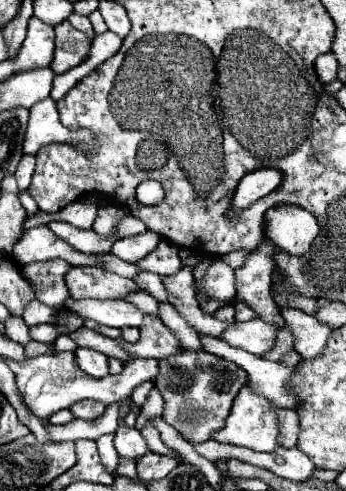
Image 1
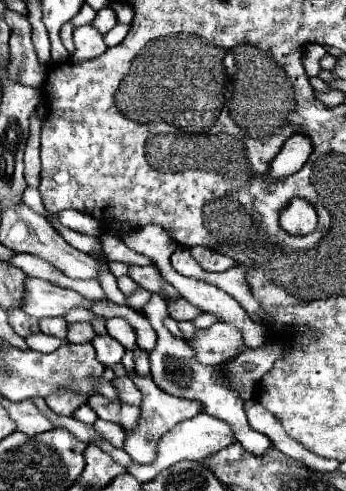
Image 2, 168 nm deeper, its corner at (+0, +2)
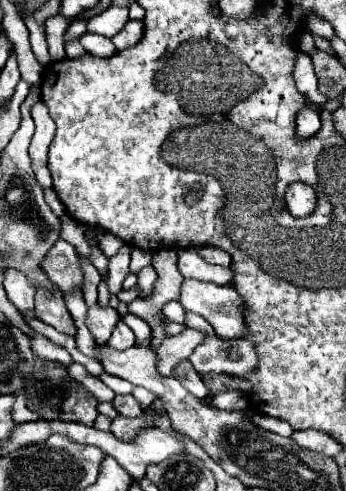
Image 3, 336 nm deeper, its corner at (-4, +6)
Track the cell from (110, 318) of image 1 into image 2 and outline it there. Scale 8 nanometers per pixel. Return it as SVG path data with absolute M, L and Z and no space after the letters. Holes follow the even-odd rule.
M30 276L26 278L26 306L22 308L26 314L40 320L46 316L64 316L76 306L90 308L92 300L80 296L74 290L60 288L48 280Z

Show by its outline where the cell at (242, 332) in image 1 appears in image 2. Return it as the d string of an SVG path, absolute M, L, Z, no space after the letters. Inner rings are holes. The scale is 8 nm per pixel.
M216 322L206 330L196 330L194 338L188 340L194 346L196 358L202 364L222 364L232 360L242 344L242 334L232 324Z

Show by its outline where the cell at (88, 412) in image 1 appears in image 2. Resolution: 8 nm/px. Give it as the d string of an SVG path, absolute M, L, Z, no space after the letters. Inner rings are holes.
M94 394L94 398L88 400L88 406L98 414L102 420L110 420L114 424L120 424L122 428L134 428L140 416L138 406L130 406L124 402L110 402L102 394Z

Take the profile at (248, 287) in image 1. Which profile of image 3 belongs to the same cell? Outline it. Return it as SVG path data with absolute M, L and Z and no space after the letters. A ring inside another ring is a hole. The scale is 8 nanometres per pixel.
M196 248L178 250L178 270L184 278L198 278L214 284L232 284L234 272L226 266L206 262Z

